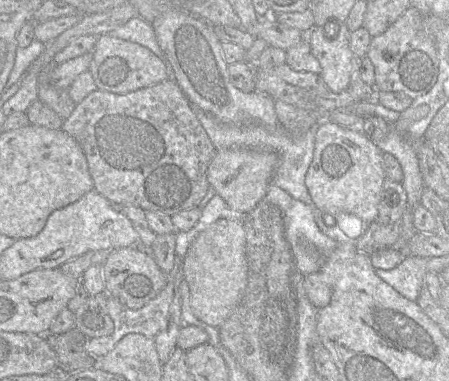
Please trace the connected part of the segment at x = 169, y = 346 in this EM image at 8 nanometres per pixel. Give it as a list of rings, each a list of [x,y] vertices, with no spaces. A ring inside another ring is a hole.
[[[175,287],[174,297],[166,319],[166,326],[154,338],[156,351],[162,364],[169,360],[171,354],[177,347],[177,338],[182,326],[180,287]]]

